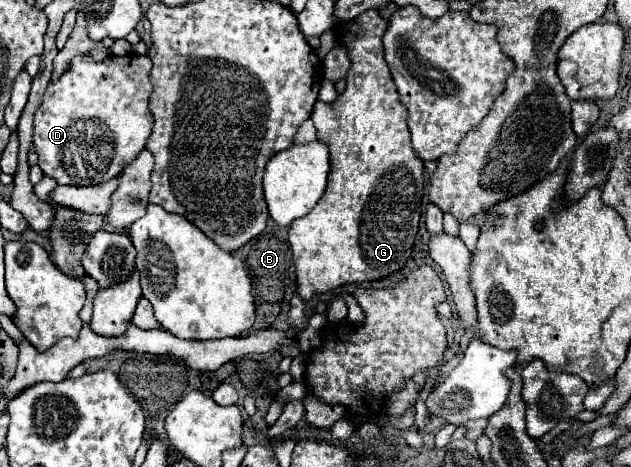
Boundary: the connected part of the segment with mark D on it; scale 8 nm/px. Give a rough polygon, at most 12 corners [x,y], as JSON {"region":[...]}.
{"region":[[73,57],[33,123],[43,175],[119,177],[145,147],[151,59]]}

